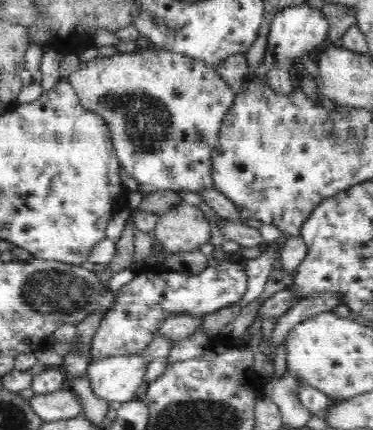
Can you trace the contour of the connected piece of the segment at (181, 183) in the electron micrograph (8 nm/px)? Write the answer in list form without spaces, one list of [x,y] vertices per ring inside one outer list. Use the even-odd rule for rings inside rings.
[[[155,47],[109,57],[98,55],[86,63],[75,65],[66,79],[81,105],[107,122],[117,159],[125,173],[137,181],[138,191],[143,197],[178,191],[201,194],[207,189],[215,189],[214,148],[218,143],[219,129],[237,97],[236,89],[219,75],[216,67],[202,59]]]

